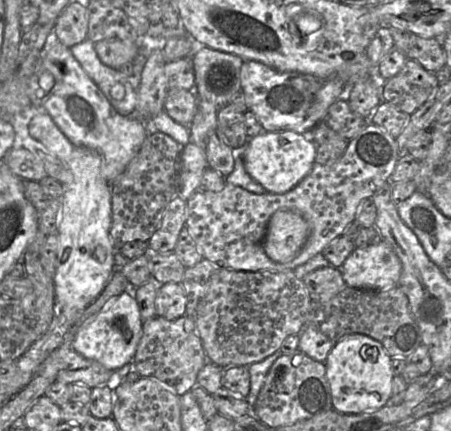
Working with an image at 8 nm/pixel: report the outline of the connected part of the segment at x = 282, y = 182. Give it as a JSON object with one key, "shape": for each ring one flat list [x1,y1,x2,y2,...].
{"shape":[[292,130,263,131,248,139,244,148,236,151,242,157,246,172,268,193,283,194,293,189,311,171,317,145,308,134]]}

